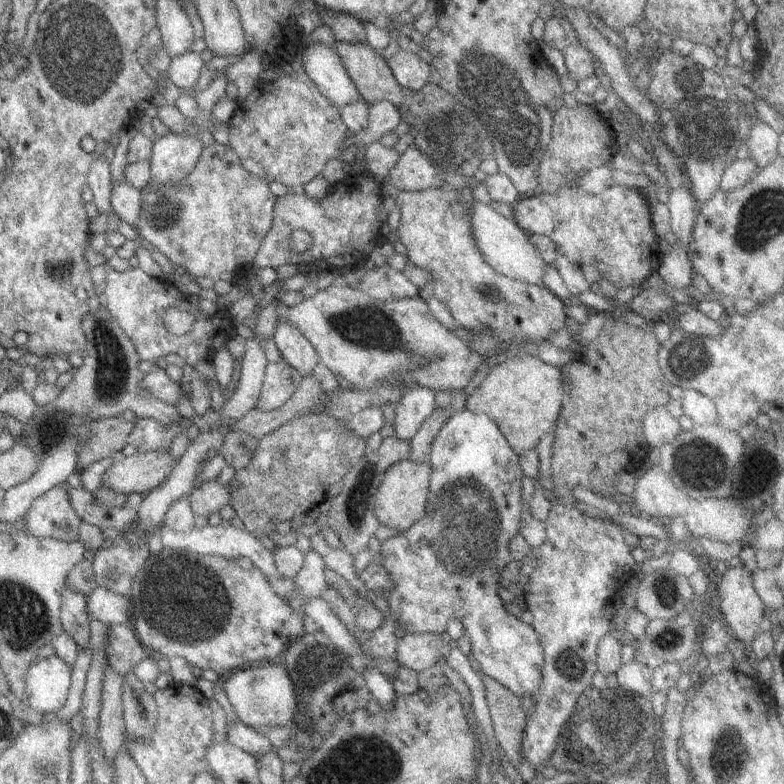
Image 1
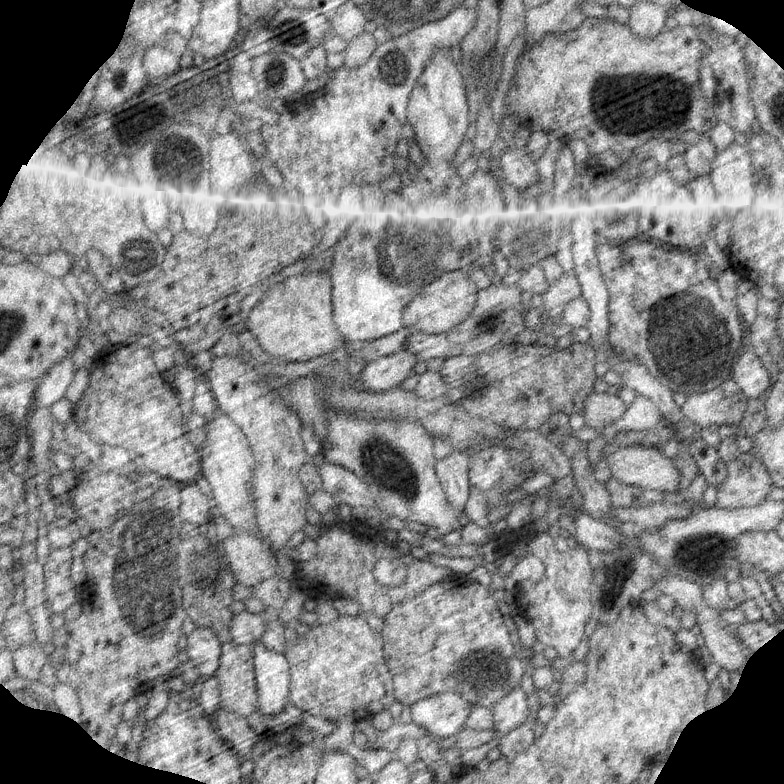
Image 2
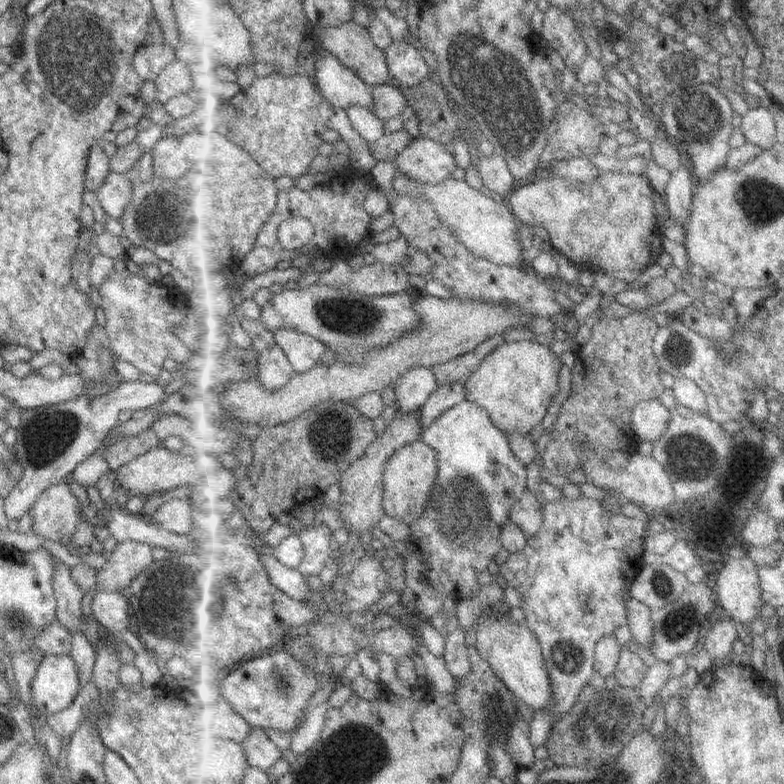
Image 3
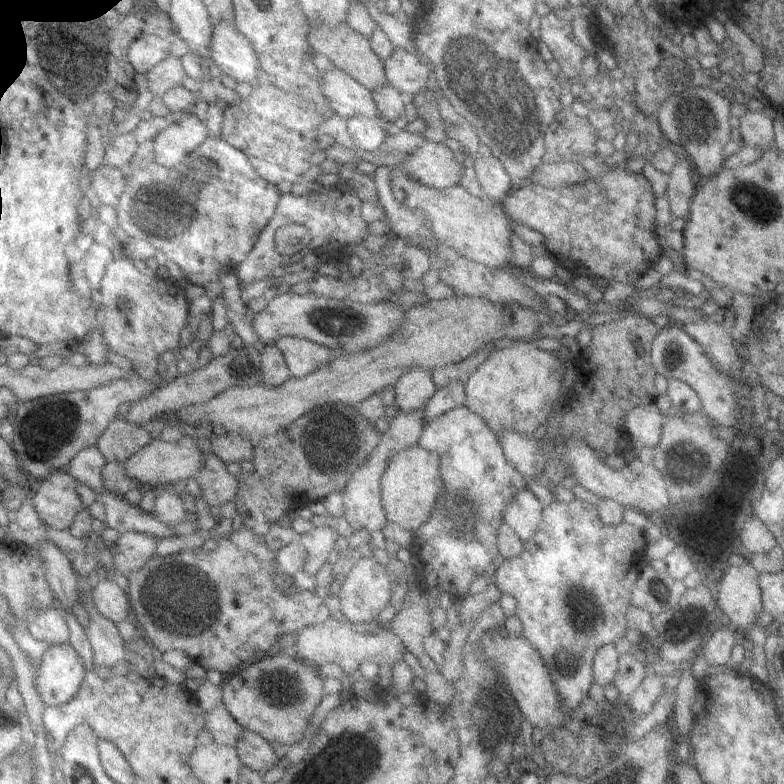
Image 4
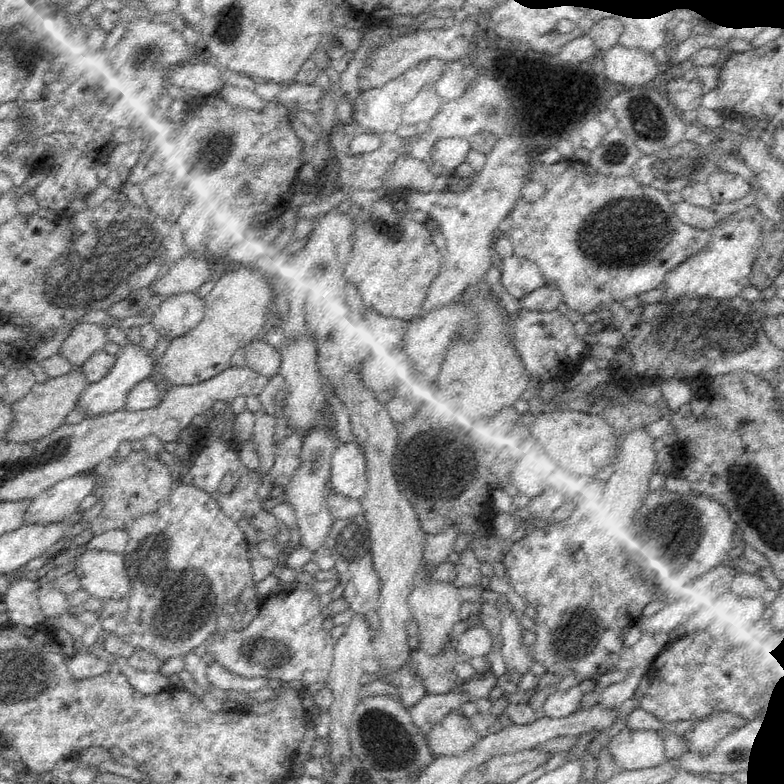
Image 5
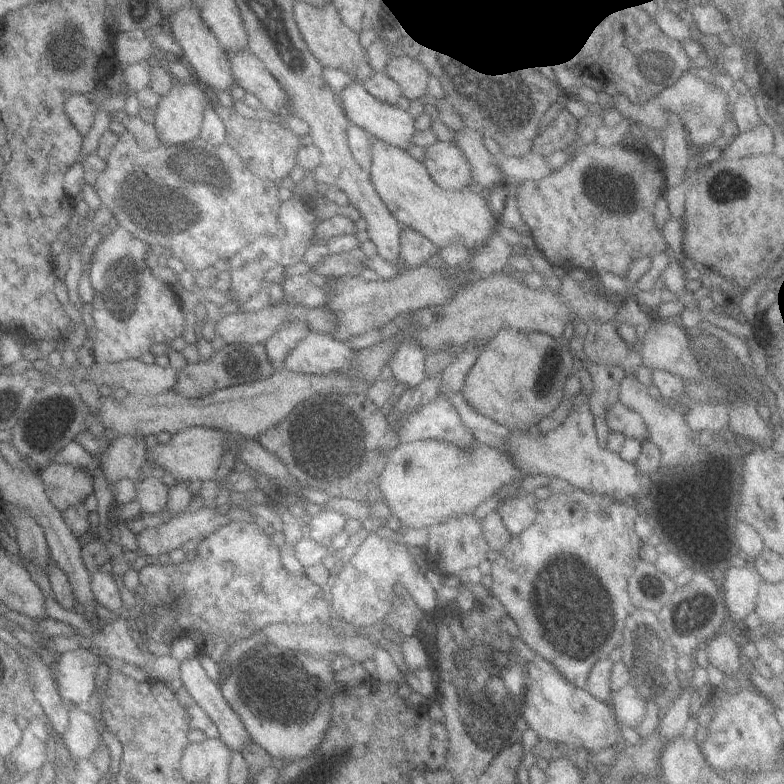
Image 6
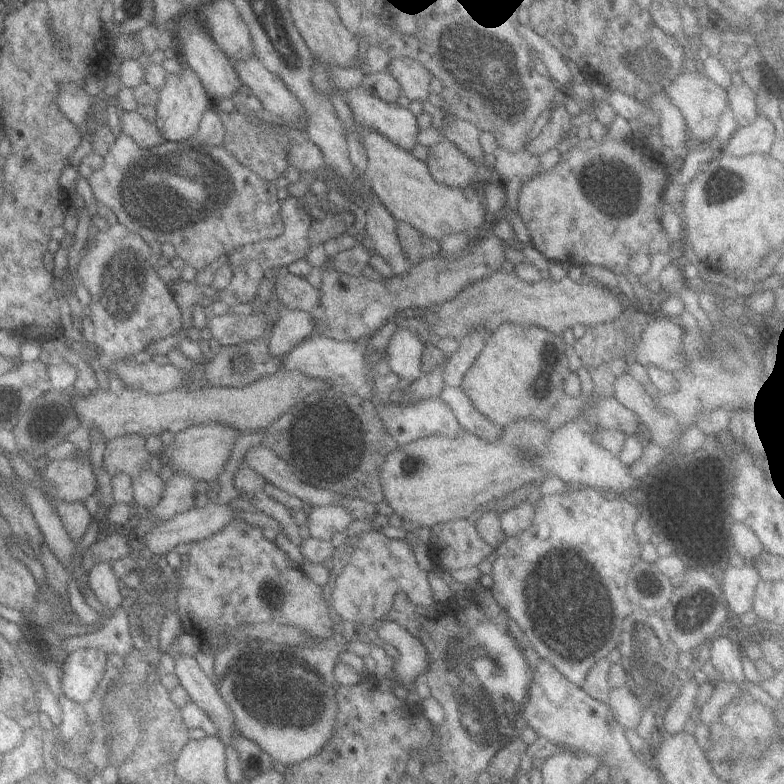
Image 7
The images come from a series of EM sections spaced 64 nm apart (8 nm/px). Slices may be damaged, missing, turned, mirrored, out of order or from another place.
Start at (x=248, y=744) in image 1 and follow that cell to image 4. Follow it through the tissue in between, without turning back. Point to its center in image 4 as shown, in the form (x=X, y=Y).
(x=223, y=728)

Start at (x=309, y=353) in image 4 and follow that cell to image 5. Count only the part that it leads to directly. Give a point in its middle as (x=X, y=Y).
(x=348, y=474)

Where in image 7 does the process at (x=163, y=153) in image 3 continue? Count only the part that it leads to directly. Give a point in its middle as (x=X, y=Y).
(x=183, y=100)

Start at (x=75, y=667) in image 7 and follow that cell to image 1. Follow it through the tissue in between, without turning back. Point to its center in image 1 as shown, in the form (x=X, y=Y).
(x=48, y=683)

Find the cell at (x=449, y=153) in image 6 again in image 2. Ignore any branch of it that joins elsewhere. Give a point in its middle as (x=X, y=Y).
(x=251, y=560)

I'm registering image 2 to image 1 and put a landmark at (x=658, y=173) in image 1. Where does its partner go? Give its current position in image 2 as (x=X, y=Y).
(x=54, y=424)

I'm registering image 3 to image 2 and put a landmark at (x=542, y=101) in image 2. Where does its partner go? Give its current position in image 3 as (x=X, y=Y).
(x=427, y=714)

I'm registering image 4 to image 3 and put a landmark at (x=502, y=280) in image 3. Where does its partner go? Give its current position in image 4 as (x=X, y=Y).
(x=502, y=286)

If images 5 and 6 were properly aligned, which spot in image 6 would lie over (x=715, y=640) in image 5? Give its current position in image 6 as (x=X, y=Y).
(x=188, y=737)

